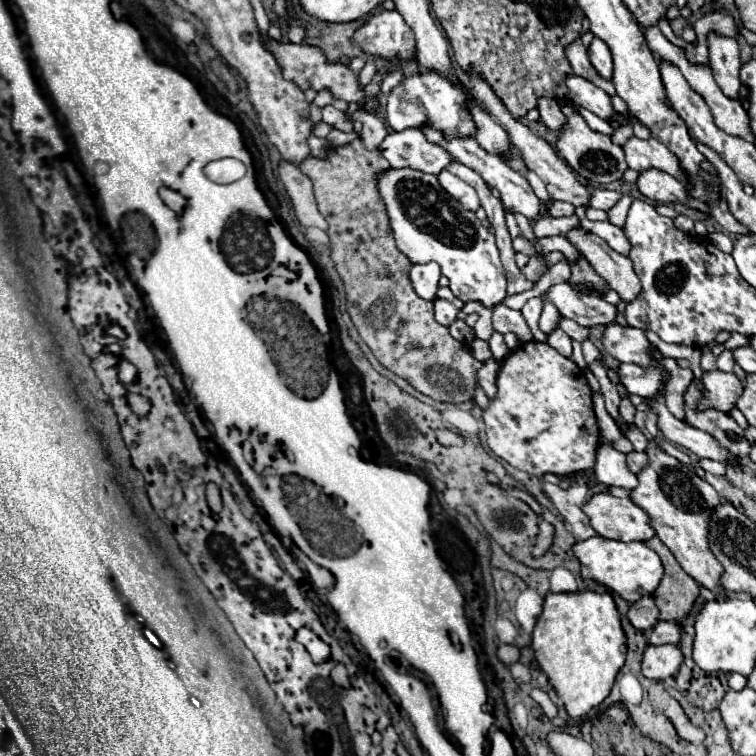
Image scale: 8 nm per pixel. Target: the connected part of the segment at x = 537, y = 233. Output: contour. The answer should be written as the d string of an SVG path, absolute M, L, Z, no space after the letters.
M548 215L548 217L538 219L532 227L534 227L534 237L540 239L540 237L548 237L548 235L566 235L568 229L580 227L580 221L576 215L560 217L560 219L554 219Z

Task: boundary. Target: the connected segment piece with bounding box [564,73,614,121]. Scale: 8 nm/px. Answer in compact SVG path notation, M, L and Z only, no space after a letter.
M566 75L566 87L568 87L568 95L572 97L572 101L576 101L580 107L596 113L600 119L610 121L614 107L610 103L610 97L596 87L592 81L580 77L580 75Z

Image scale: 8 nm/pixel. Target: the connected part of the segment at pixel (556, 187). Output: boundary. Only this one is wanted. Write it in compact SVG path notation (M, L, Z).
M470 69L470 73L468 73L468 85L470 85L474 97L484 105L484 109L488 109L488 111L496 117L496 121L508 131L512 145L514 145L516 149L520 149L520 153L522 153L522 157L524 157L528 169L534 171L534 173L546 183L546 189L548 189L548 193L550 193L550 197L556 199L556 201L558 201L558 199L568 201L568 203L572 203L572 205L576 205L576 207L578 207L578 205L588 205L588 193L590 193L590 189L588 189L586 185L582 185L582 183L576 179L574 171L566 165L566 161L560 159L558 153L556 153L542 137L534 135L534 131L532 131L528 125L520 123L520 119L514 117L514 115L506 109L506 105L504 105L504 103L500 101L500 97L492 91L492 87L486 83L486 79L484 79L480 73L476 73L474 69Z

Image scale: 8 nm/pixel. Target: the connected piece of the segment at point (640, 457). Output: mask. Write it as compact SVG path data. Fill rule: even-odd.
M630 451L630 453L626 455L626 465L628 465L628 469L630 469L632 473L638 473L640 469L644 469L644 465L648 465L648 459L646 459L644 453L640 453L640 451Z

